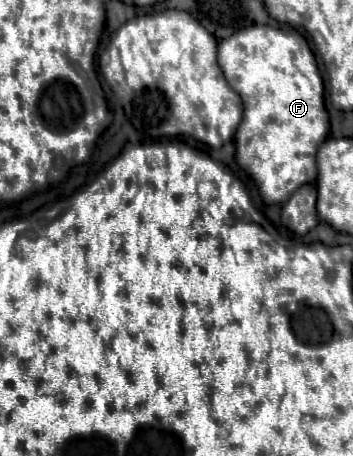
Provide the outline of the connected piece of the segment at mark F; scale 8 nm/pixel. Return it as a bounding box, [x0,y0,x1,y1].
[218,26,330,204]

